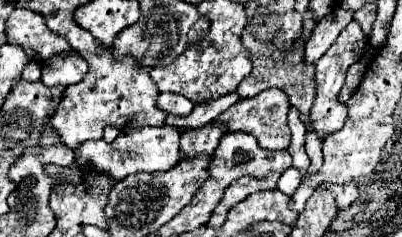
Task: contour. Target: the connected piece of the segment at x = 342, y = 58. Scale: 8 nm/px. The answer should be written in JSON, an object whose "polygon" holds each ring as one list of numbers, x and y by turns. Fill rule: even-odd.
{"polygon":[[353,19,341,31,337,41,331,45,331,49,315,65,317,67,317,75,315,75,315,79,317,79,317,97,315,97,315,103,313,103,313,109,311,109,311,127,321,137,327,137,333,131,337,131,339,127,343,127,343,121,347,117,347,107,337,101,337,95,339,95,343,83,345,83,345,73,347,73,349,65,353,65,365,53,365,47,367,47,367,39,365,39,365,35,361,31,361,25]]}

